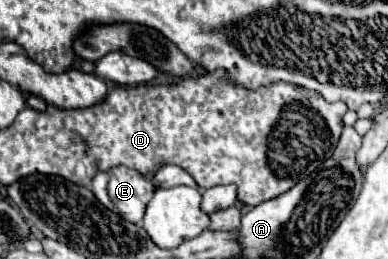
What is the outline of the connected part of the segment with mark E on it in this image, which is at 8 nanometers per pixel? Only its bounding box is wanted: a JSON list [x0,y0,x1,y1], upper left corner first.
[91,166,155,224]

